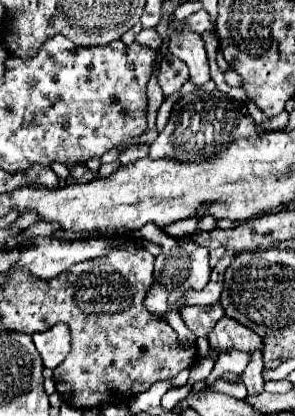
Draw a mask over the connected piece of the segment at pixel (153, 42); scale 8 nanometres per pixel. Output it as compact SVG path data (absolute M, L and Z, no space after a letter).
M142 29L138 35L136 35L136 43L140 45L146 45L154 51L160 51L162 49L162 37L156 29Z

